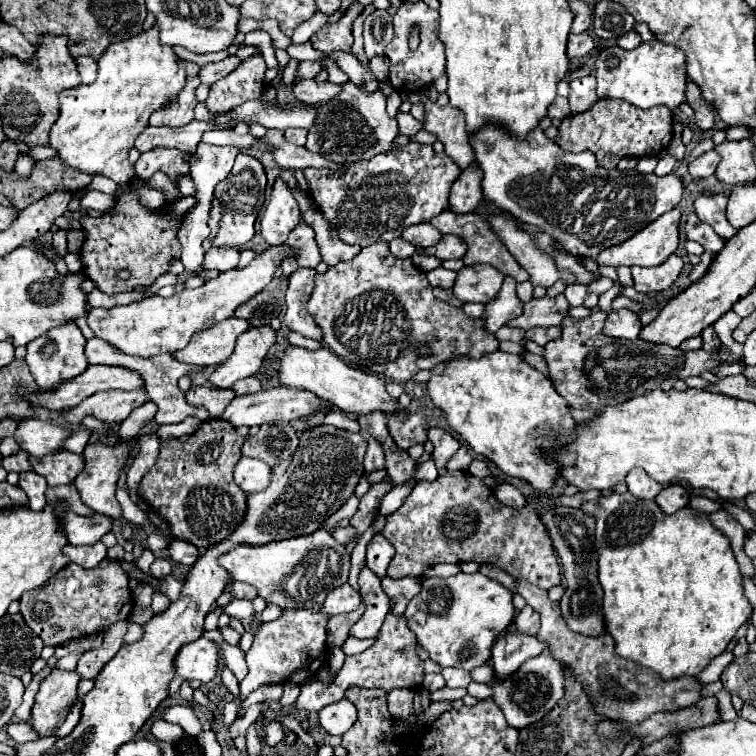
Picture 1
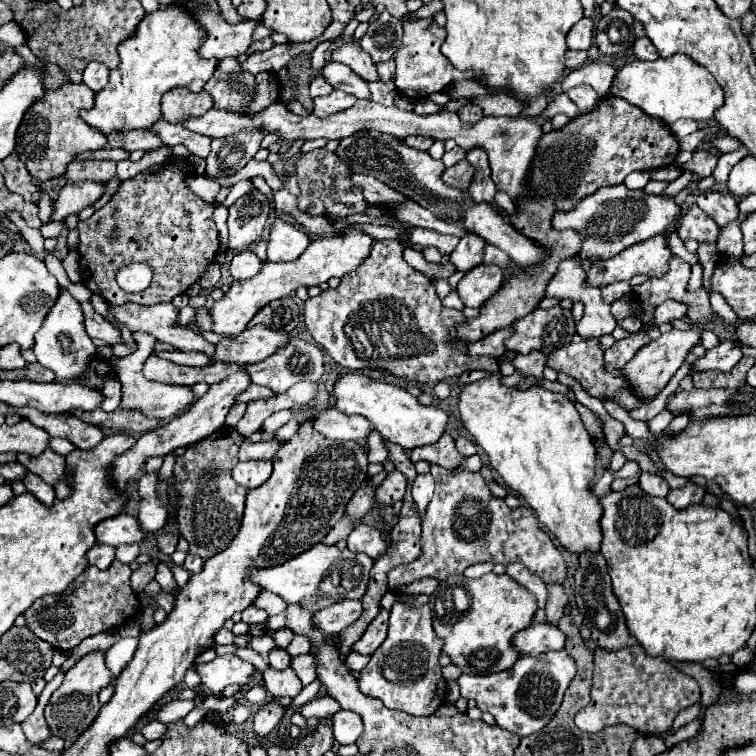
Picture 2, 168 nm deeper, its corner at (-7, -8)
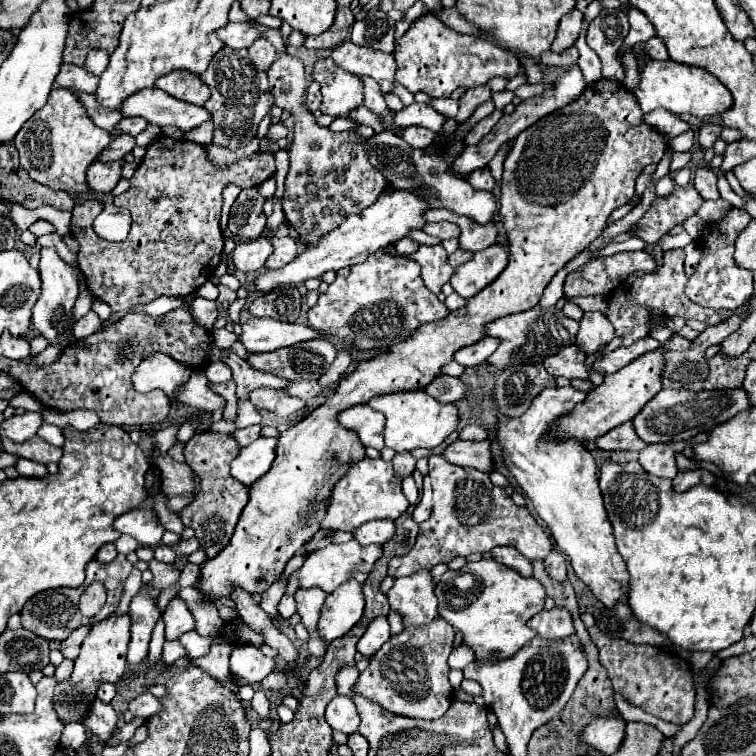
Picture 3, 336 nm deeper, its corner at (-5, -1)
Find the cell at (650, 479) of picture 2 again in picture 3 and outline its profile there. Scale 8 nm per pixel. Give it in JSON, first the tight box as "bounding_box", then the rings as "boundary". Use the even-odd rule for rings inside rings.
{"bounding_box":[640,443,678,479],"boundary":[[[654,443],[648,445],[644,451],[640,451],[640,465],[646,469],[646,473],[656,477],[672,479],[678,473],[674,461],[674,449],[670,449],[664,443]]]}

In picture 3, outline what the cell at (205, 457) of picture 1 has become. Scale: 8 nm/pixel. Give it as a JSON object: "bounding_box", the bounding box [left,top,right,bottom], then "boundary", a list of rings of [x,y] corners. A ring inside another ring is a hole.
{"bounding_box":[180,431,248,557],"boundary":[[[214,431],[194,435],[184,445],[186,463],[198,473],[202,481],[202,489],[198,497],[184,509],[180,519],[186,527],[192,527],[196,531],[196,539],[200,541],[200,547],[206,551],[208,557],[216,557],[230,541],[238,517],[248,503],[248,487],[230,475],[230,463],[238,453],[240,453],[240,445],[238,441],[234,441],[232,435],[222,435]]]}

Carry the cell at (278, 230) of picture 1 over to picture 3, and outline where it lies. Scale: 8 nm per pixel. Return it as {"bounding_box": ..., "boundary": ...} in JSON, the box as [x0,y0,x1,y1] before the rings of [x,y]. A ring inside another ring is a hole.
{"bounding_box":[266,237,298,269],"boundary":[[[272,237],[270,241],[272,241],[272,247],[274,247],[274,253],[268,257],[266,267],[278,269],[278,267],[284,267],[286,263],[290,263],[296,257],[296,253],[298,253],[296,239],[292,239],[292,237]]]}

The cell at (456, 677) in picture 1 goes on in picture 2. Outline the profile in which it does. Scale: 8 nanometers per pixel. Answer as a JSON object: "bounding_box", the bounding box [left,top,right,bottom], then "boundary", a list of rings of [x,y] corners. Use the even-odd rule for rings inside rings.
{"bounding_box":[458,650,576,736],"boundary":[[[566,650],[546,652],[540,656],[520,656],[518,662],[504,672],[488,676],[462,674],[458,678],[460,694],[464,698],[474,698],[482,712],[490,712],[502,730],[516,736],[530,736],[540,732],[560,708],[564,690],[576,676],[576,662]]]}

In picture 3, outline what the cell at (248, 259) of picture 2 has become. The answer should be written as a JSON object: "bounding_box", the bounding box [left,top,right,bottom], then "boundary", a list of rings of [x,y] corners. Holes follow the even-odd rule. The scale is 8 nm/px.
{"bounding_box":[232,239,272,273],"boundary":[[[268,239],[246,241],[234,249],[232,261],[234,261],[236,269],[240,269],[244,273],[254,273],[266,265],[266,259],[270,255],[272,255],[272,243]]]}

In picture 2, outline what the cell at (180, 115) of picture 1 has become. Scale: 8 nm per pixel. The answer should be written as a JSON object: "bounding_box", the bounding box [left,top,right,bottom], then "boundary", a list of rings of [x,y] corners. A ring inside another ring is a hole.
{"bounding_box":[162,88,212,124],"boundary":[[[172,88],[162,96],[162,114],[164,120],[180,124],[184,116],[200,116],[212,108],[212,96],[208,92],[190,92],[188,88]]]}

